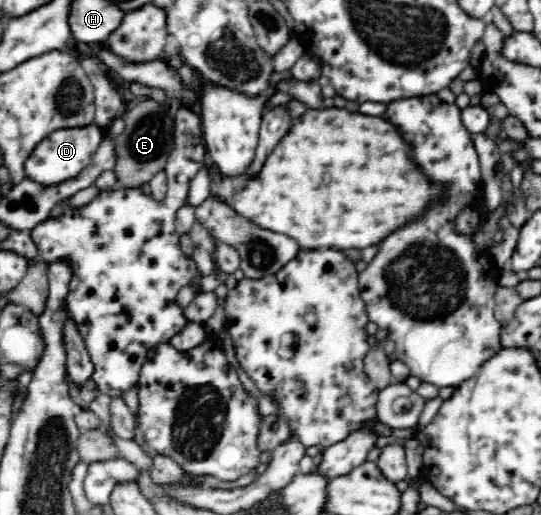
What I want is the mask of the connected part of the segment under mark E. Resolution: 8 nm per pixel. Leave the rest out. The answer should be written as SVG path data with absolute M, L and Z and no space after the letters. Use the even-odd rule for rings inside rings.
M145 100L139 102L128 113L124 113L125 129L114 141L113 154L115 163L113 171L119 186L123 188L140 188L148 183L154 175L163 172L167 158L173 147L174 106L170 102Z

